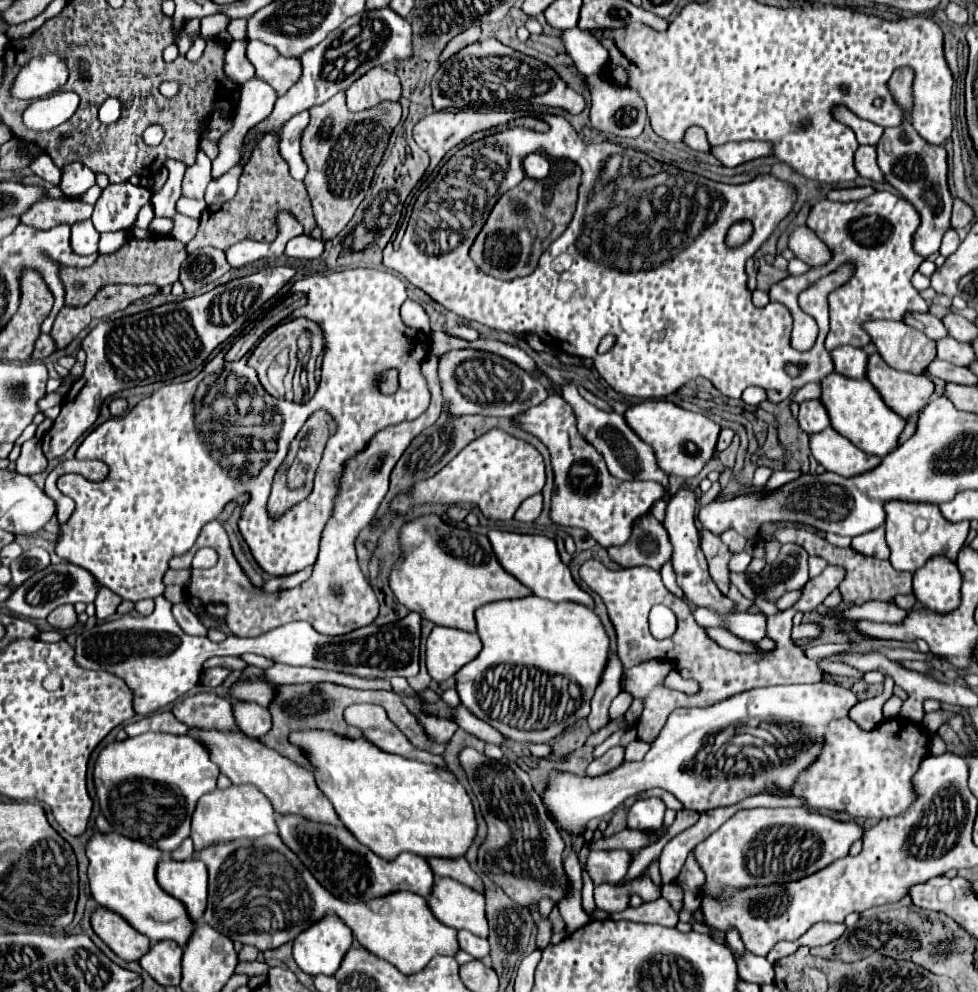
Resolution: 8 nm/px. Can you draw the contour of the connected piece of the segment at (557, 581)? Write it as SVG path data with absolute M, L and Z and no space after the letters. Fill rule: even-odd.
M490 530L488 538L492 542L494 554L496 554L498 562L502 564L502 568L506 572L510 572L516 580L520 580L526 588L530 588L536 596L546 598L546 600L554 600L554 602L572 600L572 602L580 602L580 604L594 608L590 594L580 590L580 586L574 582L574 578L570 574L570 568L564 566L564 562L560 560L558 550L556 550L556 542L552 538L514 534L514 532L502 532L502 530Z

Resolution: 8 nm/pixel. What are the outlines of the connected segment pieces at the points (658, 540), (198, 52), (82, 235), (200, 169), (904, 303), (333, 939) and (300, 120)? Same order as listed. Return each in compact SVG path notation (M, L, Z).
M648 512L634 522L628 542L622 546L610 546L608 554L624 568L650 566L658 570L664 562L672 558L672 544L662 522L658 522Z
M198 34L196 40L194 40L191 49L186 53L186 58L191 61L197 61L203 54L206 47L206 41Z
M80 222L78 226L72 226L72 250L76 254L88 256L98 252L98 240L100 234L94 230L92 222Z
M198 150L196 162L186 168L186 174L182 180L182 196L202 198L208 182L210 182L210 158L202 150Z
M874 192L872 196L858 202L830 202L820 200L812 206L806 226L816 232L816 236L830 248L832 258L824 266L814 266L806 274L788 276L772 284L768 296L770 302L784 304L792 314L798 314L798 294L814 284L818 278L834 272L844 262L858 262L856 276L850 278L848 286L838 288L828 296L830 302L830 332L826 338L826 348L834 346L856 346L862 348L870 342L870 336L862 330L862 322L868 320L902 320L906 312L928 312L926 300L912 286L912 274L922 264L924 256L914 250L914 234L920 226L920 216L916 208L892 194Z
M330 914L330 918L322 918L294 940L294 960L308 976L334 976L350 946L350 928Z
M300 112L300 114L292 116L280 128L272 130L272 134L278 138L280 156L288 164L290 176L294 180L302 180L306 176L306 164L302 162L302 154L300 154L300 136L308 124L308 118L310 118L308 112Z

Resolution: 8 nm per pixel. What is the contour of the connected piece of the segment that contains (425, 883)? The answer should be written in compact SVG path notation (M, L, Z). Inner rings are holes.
M276 814L276 826L282 842L304 862L314 878L344 902L366 902L396 890L428 896L432 890L434 874L426 858L402 852L394 860L384 860L376 856L368 846L362 846L344 826L312 822L298 814Z

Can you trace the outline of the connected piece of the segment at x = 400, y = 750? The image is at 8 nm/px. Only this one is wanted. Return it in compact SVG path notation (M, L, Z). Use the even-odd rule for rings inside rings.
M352 704L344 710L346 722L352 726L358 726L364 732L364 738L370 742L378 744L380 750L410 758L410 760L420 760L428 764L442 766L444 760L442 756L430 754L426 750L418 750L410 740L388 720L386 710L376 704Z

